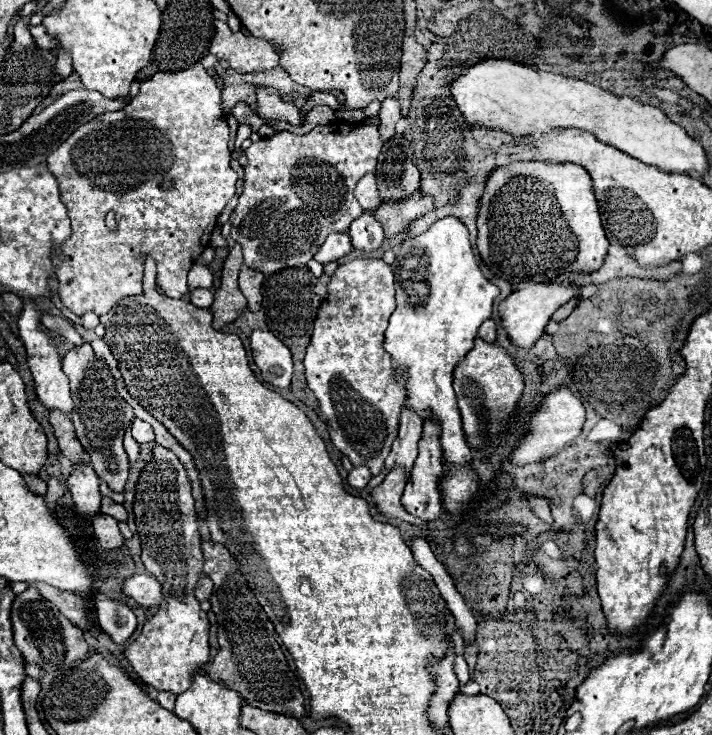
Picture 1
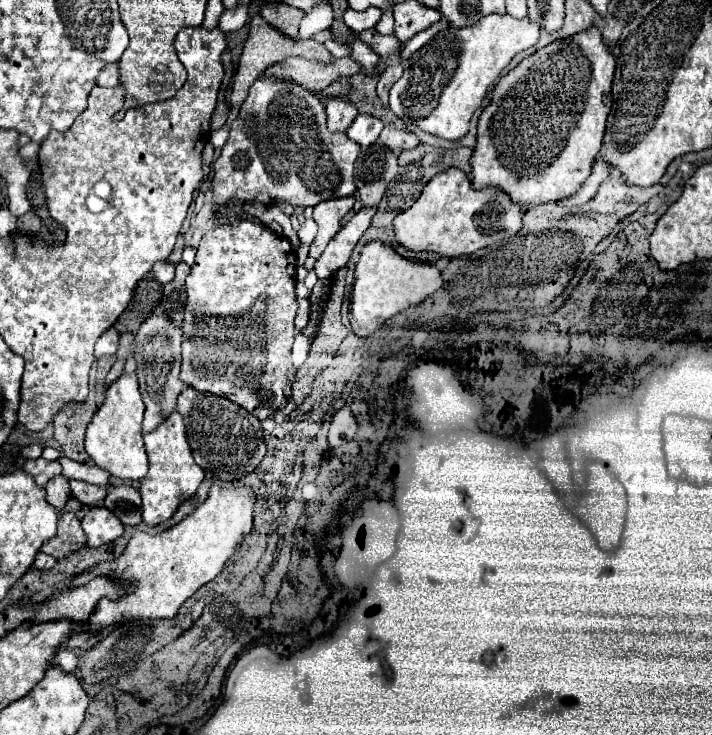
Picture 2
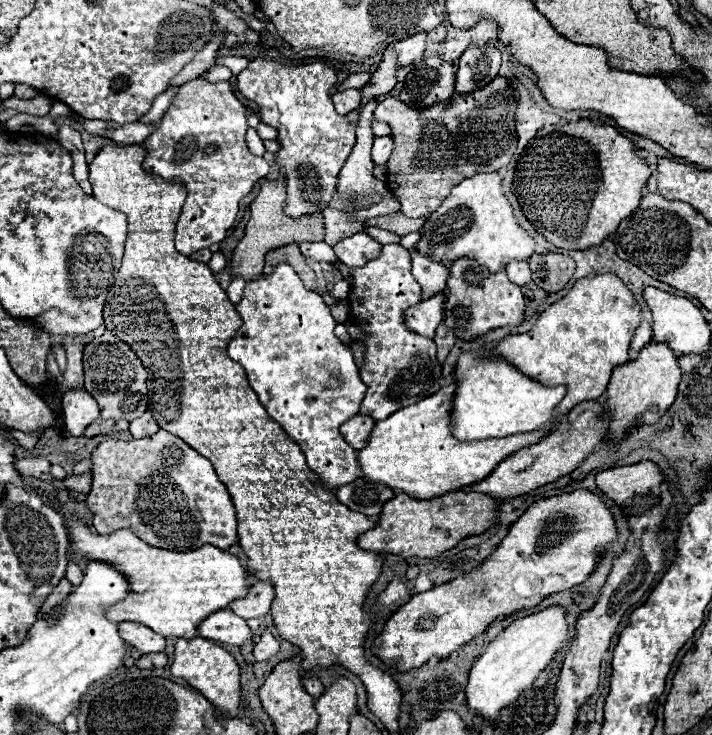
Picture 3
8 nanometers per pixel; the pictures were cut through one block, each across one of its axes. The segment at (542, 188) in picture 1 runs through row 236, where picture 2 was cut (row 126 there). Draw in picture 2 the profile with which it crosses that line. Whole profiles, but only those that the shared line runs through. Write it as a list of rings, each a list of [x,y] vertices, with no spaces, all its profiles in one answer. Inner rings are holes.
[[[596,26],[574,34],[568,40],[556,40],[522,60],[514,70],[500,78],[490,104],[478,118],[478,144],[470,158],[472,186],[476,190],[494,186],[510,196],[514,204],[534,206],[558,202],[574,196],[592,172],[592,164],[602,148],[606,118],[612,108],[612,78],[616,62],[602,42]]]

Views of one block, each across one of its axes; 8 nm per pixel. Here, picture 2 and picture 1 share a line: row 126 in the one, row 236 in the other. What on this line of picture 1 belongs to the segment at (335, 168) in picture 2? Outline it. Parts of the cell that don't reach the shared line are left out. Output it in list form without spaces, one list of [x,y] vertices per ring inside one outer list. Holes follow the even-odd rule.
[[[332,122],[328,126],[316,126],[308,134],[296,136],[292,132],[276,132],[270,138],[252,142],[246,150],[248,164],[244,168],[244,192],[238,198],[238,206],[232,212],[230,236],[242,246],[244,264],[262,274],[272,274],[282,268],[308,264],[332,232],[348,232],[352,220],[360,216],[362,206],[354,198],[354,186],[360,176],[376,168],[376,158],[382,150],[378,126],[356,126]]]

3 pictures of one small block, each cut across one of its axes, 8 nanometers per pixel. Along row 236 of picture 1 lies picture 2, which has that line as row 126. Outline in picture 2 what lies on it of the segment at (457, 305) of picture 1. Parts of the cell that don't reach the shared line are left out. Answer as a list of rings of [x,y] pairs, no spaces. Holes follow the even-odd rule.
[[[488,14],[480,20],[480,24],[472,28],[444,28],[438,32],[428,44],[412,54],[412,60],[404,66],[402,78],[390,90],[390,110],[408,126],[416,126],[428,134],[434,134],[444,140],[460,140],[468,134],[468,124],[472,114],[482,106],[488,88],[498,80],[500,72],[510,64],[510,60],[528,48],[532,48],[540,38],[540,28],[532,24],[528,18],[516,20],[508,14]]]

